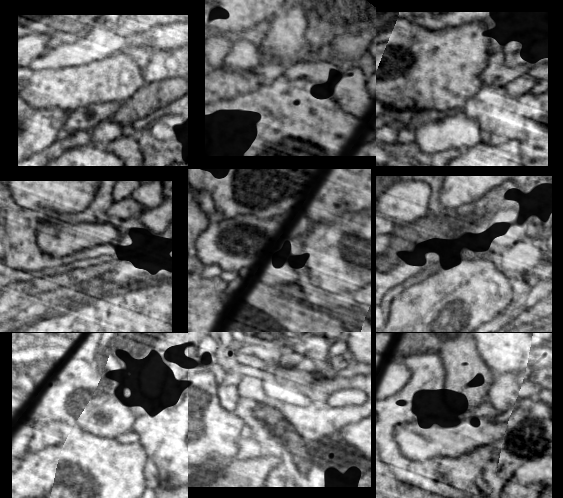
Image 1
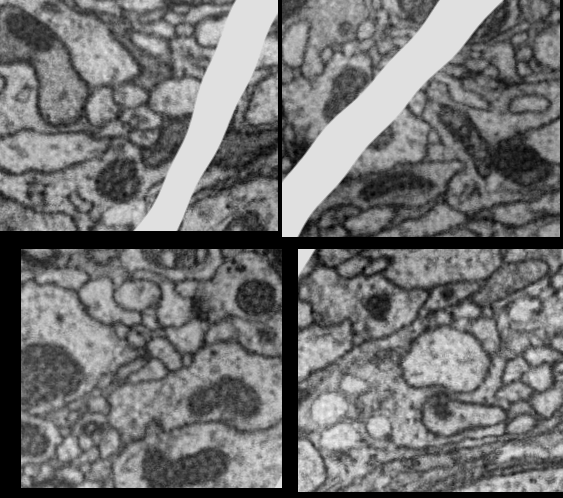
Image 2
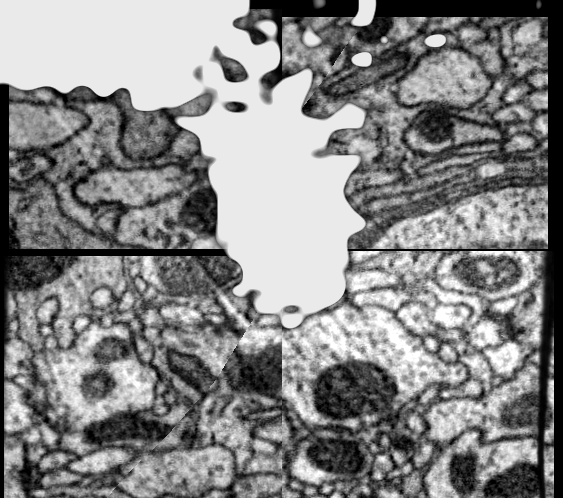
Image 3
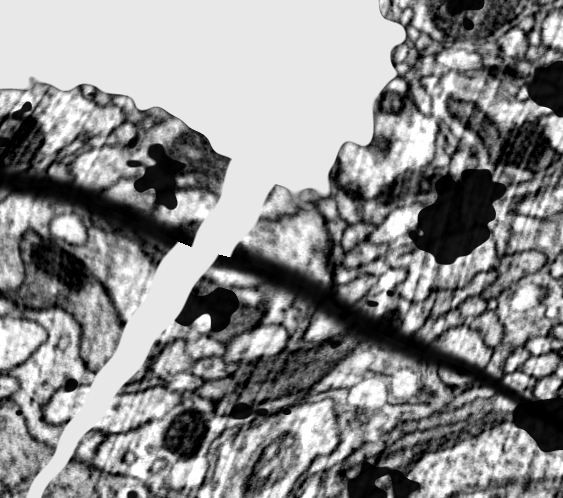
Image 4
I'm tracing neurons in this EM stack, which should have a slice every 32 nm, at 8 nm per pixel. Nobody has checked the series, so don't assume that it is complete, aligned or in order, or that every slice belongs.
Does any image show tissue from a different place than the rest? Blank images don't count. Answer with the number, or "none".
none

